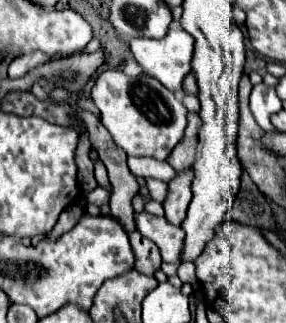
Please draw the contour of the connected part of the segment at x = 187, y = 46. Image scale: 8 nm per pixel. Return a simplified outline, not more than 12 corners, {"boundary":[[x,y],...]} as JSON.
{"boundary":[[182,28],[162,40],[134,38],[130,50],[144,74],[184,94],[194,42]]}

